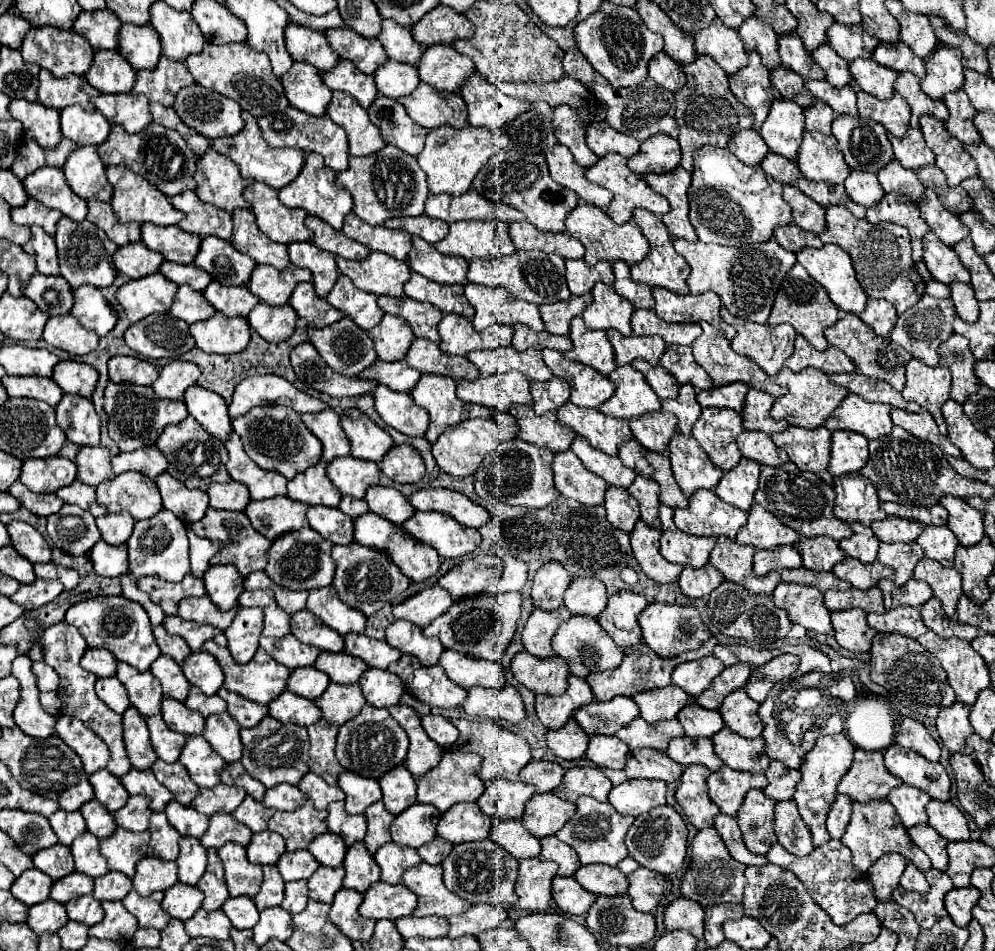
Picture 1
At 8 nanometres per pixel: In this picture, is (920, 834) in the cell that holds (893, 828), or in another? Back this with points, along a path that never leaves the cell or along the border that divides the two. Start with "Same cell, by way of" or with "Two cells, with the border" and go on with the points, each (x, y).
Two cells, with the border (908, 830), (911, 841), (919, 849), (922, 849), (931, 860), (932, 868)

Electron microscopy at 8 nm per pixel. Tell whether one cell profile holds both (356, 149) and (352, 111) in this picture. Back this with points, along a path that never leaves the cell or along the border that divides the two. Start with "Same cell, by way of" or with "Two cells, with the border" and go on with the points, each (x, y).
Same cell, by way of (355, 138)

